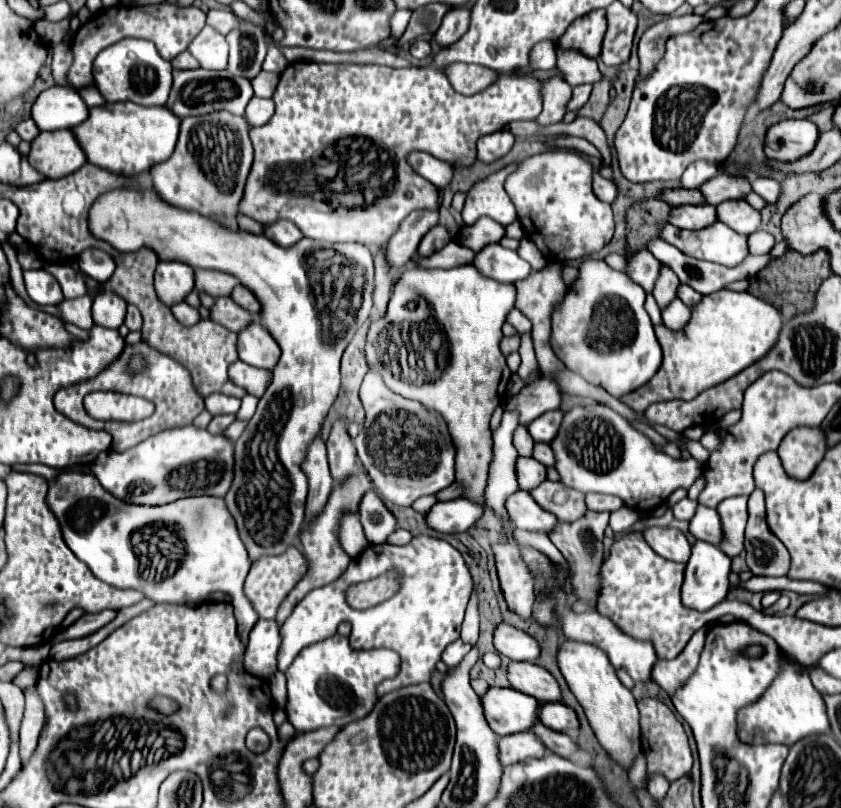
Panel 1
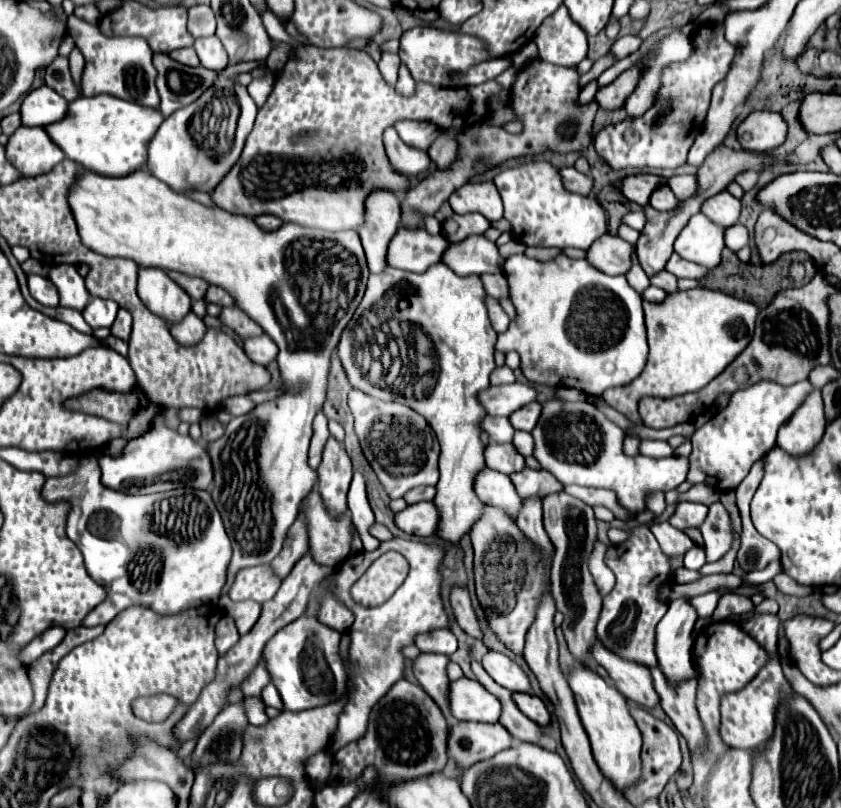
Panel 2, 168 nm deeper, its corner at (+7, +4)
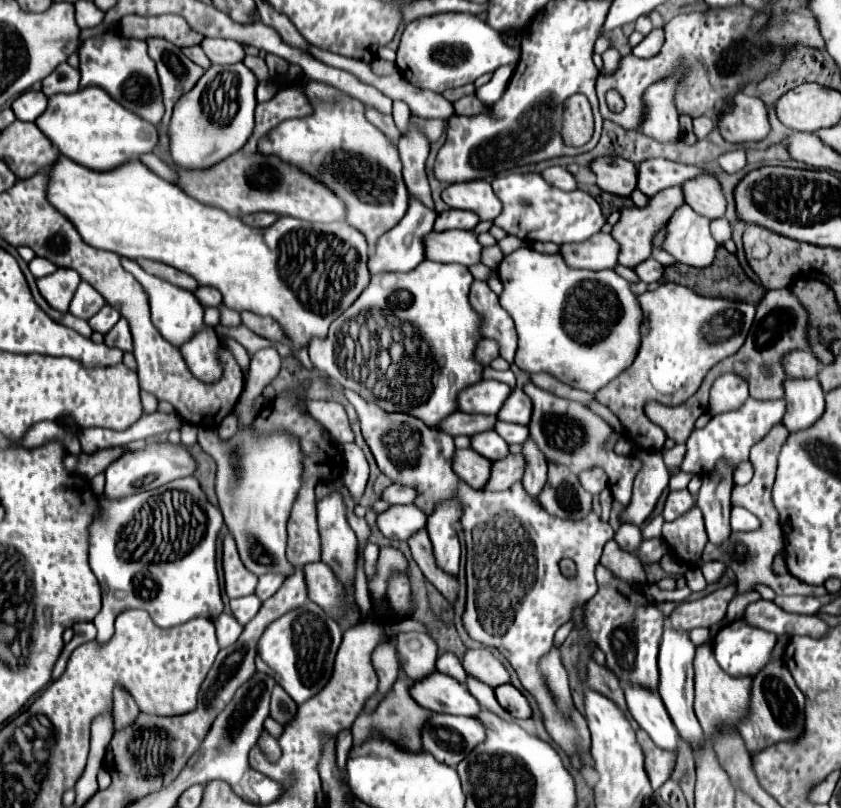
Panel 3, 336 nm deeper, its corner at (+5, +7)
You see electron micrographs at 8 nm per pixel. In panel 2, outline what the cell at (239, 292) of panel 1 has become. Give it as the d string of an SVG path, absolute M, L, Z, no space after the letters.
M210 286L208 292L206 292L206 302L212 302L212 304L218 304L218 306L234 306L234 298L220 286Z

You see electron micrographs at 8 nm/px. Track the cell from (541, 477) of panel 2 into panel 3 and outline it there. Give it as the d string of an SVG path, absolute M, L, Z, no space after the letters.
M506 455L502 459L492 461L490 469L490 479L482 487L484 491L504 491L514 481L520 481L524 473L524 457L522 455Z

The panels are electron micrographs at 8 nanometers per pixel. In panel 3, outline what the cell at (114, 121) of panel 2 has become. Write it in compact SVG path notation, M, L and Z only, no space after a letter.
M100 87L50 95L46 111L34 123L42 133L46 133L60 155L96 171L110 171L124 161L154 151L158 145L158 129L114 103L114 99Z

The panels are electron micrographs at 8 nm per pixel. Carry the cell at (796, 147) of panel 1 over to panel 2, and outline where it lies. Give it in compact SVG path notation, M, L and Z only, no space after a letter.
M752 112L736 130L742 148L752 152L770 152L786 142L788 124L776 112Z

